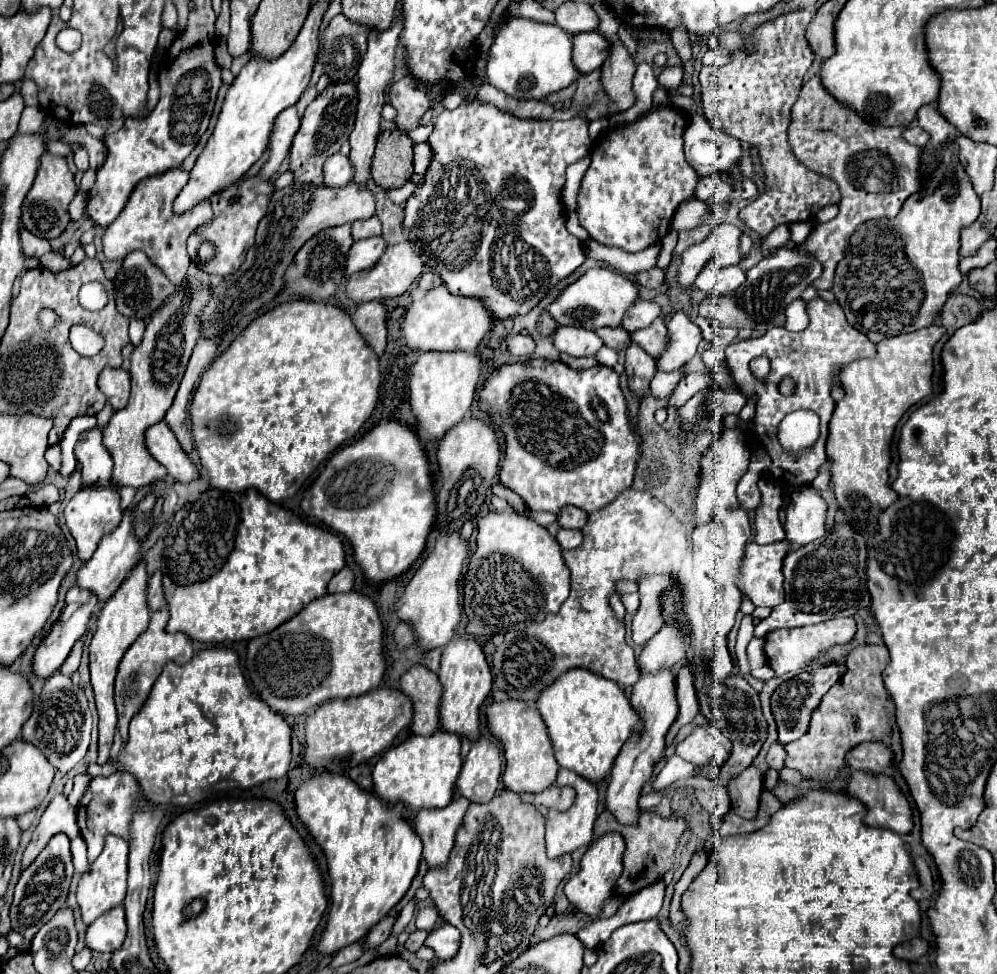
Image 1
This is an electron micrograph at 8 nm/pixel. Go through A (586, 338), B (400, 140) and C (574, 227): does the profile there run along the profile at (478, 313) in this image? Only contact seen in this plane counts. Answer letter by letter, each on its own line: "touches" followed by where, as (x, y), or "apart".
A: apart
B: apart
C: apart

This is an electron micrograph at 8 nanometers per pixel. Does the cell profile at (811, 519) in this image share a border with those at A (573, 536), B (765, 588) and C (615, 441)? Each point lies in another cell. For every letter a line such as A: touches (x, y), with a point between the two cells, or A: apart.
A: apart
B: touches (788, 544)
C: apart

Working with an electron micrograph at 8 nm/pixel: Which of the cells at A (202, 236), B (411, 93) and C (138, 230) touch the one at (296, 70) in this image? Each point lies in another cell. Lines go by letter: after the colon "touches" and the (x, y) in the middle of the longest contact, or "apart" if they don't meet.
A: touches (226, 188)
B: apart
C: touches (178, 194)

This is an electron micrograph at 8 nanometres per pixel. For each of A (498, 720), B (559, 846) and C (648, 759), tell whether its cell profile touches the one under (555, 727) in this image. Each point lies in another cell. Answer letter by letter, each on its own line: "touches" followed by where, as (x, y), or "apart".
A: touches (548, 735)
B: touches (579, 774)
C: touches (628, 738)

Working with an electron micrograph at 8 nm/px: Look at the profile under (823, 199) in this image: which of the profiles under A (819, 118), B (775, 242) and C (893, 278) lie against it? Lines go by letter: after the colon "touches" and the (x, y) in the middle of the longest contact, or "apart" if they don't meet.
A: touches (799, 161)
B: touches (774, 228)
C: apart

